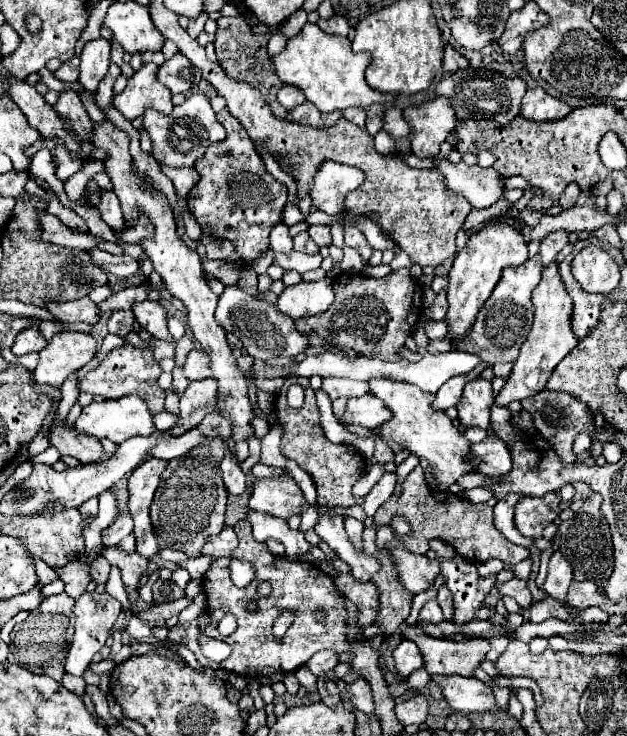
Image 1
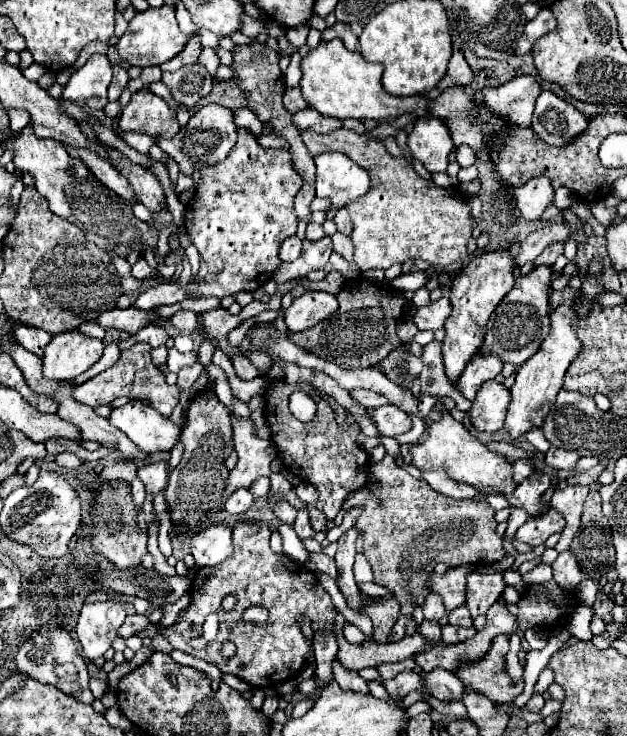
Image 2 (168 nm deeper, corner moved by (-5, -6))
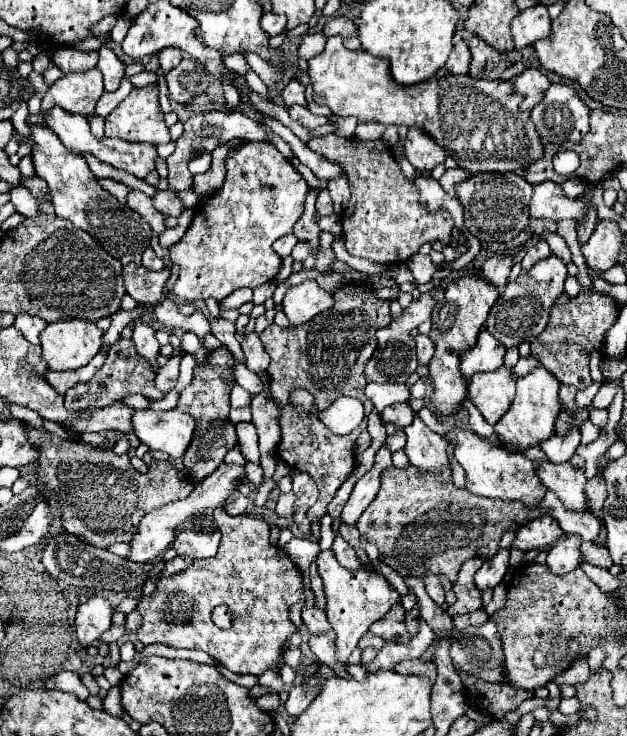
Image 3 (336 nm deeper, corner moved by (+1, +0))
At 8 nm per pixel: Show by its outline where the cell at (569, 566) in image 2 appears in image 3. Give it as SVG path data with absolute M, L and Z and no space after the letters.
M569 535L567 539L561 539L559 543L555 543L555 547L547 553L547 567L555 573L555 575L565 575L573 569L579 567L579 551L581 539L577 535Z

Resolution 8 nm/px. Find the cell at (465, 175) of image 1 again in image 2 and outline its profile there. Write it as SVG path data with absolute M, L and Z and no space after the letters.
M535 177L521 187L513 187L513 195L515 205L529 221L541 219L543 211L553 205L553 187L547 177Z

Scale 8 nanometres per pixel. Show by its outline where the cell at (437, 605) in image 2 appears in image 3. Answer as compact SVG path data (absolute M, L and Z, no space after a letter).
M429 575L425 577L425 589L429 593L429 597L437 603L437 605L443 605L445 603L445 591L437 579L437 575Z

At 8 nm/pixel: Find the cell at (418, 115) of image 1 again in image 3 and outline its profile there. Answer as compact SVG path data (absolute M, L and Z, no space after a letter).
M411 127L407 139L403 141L405 155L417 171L431 171L435 165L447 159L445 149L435 143L435 139L419 127Z

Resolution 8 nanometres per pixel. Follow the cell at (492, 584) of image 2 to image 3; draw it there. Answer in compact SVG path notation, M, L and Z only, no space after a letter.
M499 549L495 557L491 557L489 561L485 561L481 565L481 569L475 573L475 585L479 591L485 589L493 589L501 583L505 571L509 567L509 549Z

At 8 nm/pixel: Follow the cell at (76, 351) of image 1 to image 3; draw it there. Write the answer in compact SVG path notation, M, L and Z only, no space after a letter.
M71 319L49 323L41 333L43 361L51 371L79 369L99 353L101 337L103 331L93 321Z

